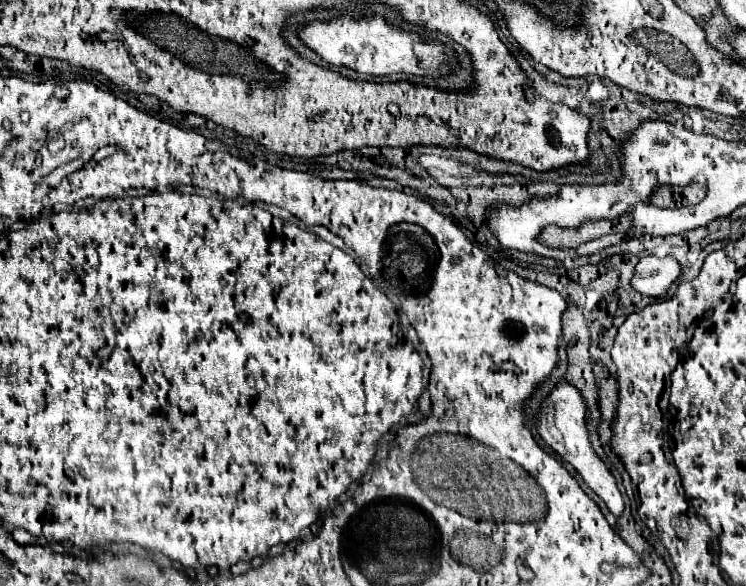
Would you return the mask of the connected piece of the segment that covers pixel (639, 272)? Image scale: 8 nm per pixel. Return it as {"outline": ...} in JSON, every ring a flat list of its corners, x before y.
{"outline":[[644,257,636,265,634,277,630,285,634,291,646,297,662,297,666,295,670,283,680,275,680,265,672,257]]}

